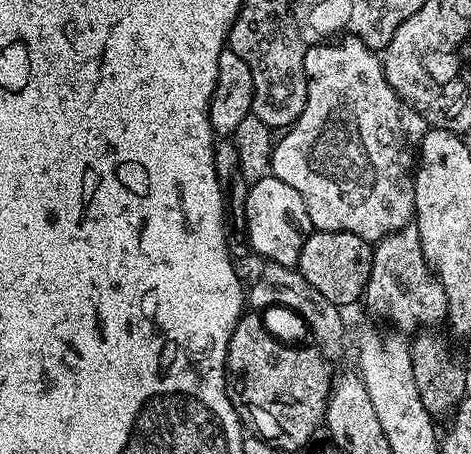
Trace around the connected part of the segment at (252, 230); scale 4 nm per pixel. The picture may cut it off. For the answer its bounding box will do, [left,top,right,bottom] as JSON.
[246,176,311,267]

